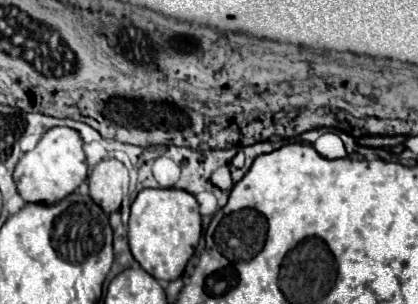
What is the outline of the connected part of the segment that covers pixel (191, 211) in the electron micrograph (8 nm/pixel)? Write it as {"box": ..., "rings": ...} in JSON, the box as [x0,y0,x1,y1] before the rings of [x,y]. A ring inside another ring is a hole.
{"box":[128,188,202,280],"rings":[[[146,188],[132,202],[128,222],[128,242],[136,262],[156,280],[176,280],[182,276],[194,248],[202,236],[202,216],[192,194],[176,188]]]}

